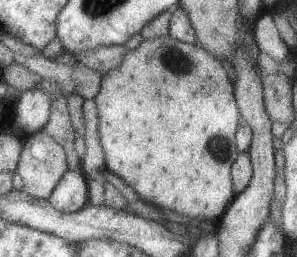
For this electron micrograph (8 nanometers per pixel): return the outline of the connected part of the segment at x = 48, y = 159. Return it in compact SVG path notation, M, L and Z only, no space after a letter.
M36 131L22 141L16 172L23 183L22 192L33 199L47 199L67 170L63 148L51 136Z

